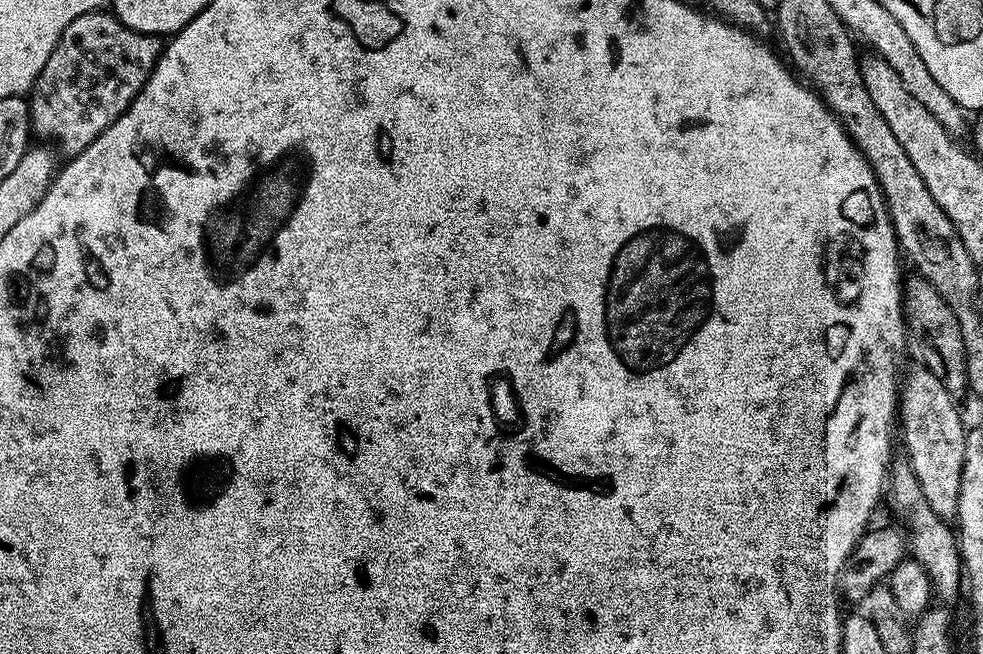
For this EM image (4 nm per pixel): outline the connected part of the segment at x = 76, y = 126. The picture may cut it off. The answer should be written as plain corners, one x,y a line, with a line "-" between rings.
101,10
82,14
82,18
74,18
74,22
70,22
70,26
66,26
66,30
58,38
54,54
50,54
46,66
42,66
42,74
32,86
28,105
33,133
37,137
41,136
44,139
41,141
44,142
56,140
55,147
61,153
64,151
65,157
77,156
127,110
130,102
150,78
161,51
161,37
130,30
111,11

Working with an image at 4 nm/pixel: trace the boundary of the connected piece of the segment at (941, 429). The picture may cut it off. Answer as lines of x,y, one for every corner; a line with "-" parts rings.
915,366
908,373
903,373
902,383
898,388
898,428
904,431
904,448
908,465
922,486
922,494
934,510
944,520
955,521
958,510
958,490
962,486
962,462
966,458
966,423
956,409
957,401
922,366

